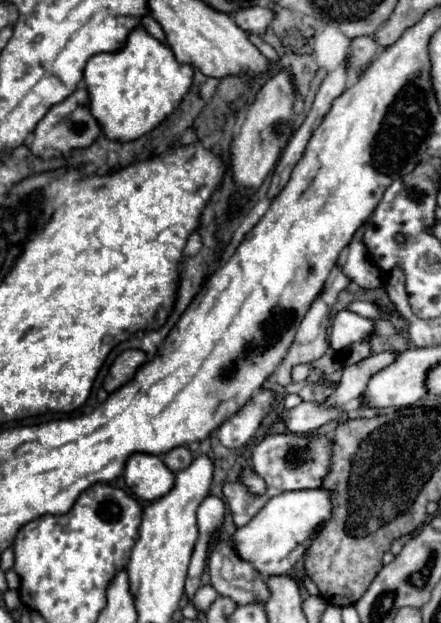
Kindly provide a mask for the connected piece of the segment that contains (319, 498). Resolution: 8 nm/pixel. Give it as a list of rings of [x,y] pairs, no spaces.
[[[314,488],[314,490],[284,492],[272,498],[246,526],[238,528],[232,536],[232,542],[236,544],[236,552],[240,552],[240,556],[248,560],[264,576],[288,574],[292,566],[308,552],[314,540],[312,536],[330,518],[332,518],[330,490]]]

